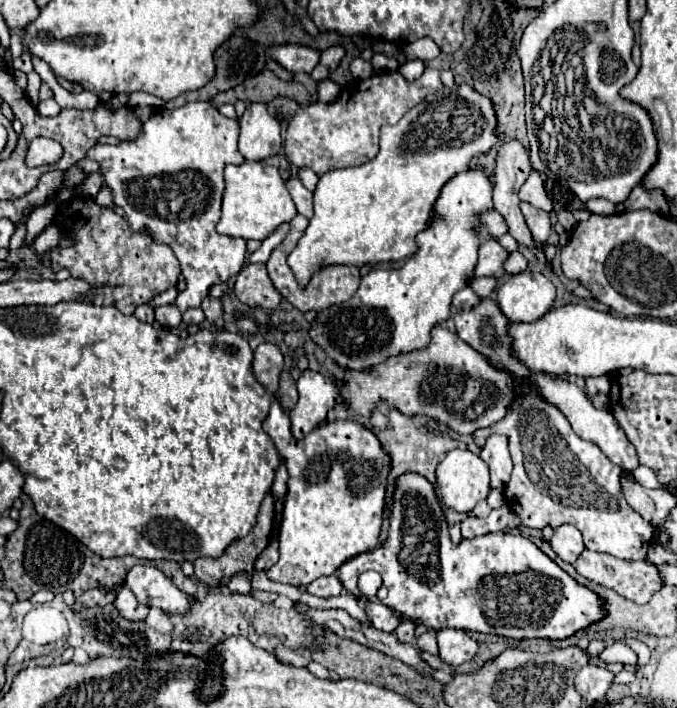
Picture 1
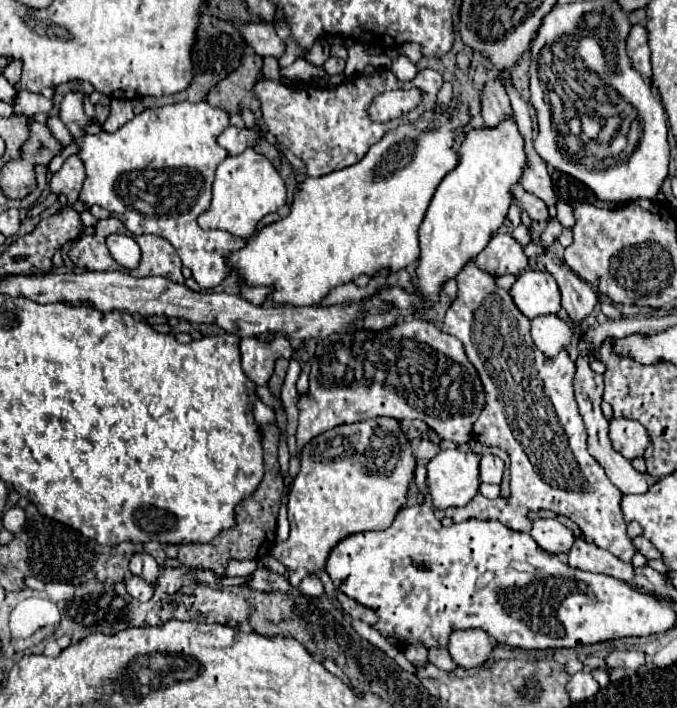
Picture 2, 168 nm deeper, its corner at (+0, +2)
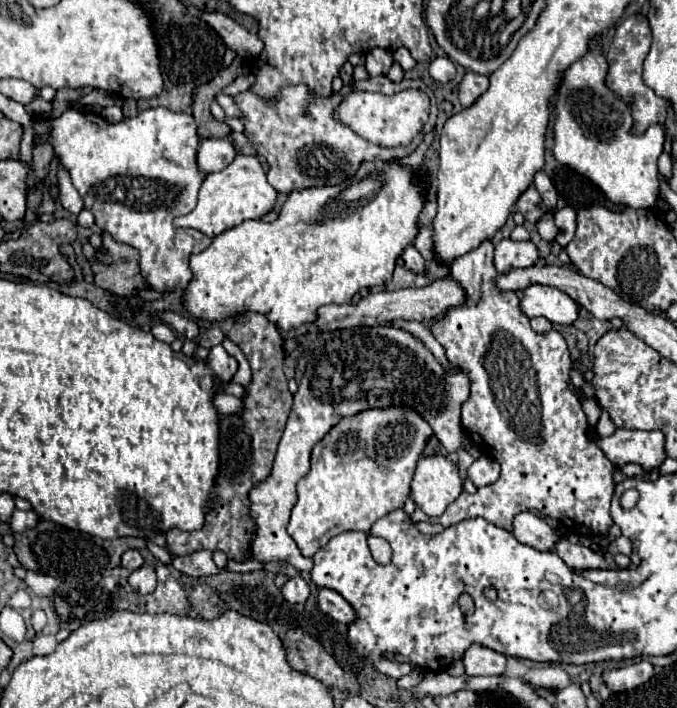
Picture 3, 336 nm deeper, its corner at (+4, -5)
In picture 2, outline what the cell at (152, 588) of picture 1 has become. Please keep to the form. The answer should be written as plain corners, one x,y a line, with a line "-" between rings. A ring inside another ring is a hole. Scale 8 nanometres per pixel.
135,553
129,561
129,571
133,575
141,575
145,581
151,581
153,585
159,577
159,565
149,553

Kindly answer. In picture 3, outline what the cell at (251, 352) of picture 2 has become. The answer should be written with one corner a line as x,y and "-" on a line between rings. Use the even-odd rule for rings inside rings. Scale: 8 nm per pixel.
235,350
235,360
239,362
239,370
233,376
233,382
241,384
241,386
251,384
251,368
249,368
249,362
247,362
247,358
245,358
245,354
241,350

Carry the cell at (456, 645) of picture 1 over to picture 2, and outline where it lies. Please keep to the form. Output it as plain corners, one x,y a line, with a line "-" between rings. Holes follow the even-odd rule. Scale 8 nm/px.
469,629
453,633
447,649
459,667
473,669
487,663
495,645
497,643
483,629

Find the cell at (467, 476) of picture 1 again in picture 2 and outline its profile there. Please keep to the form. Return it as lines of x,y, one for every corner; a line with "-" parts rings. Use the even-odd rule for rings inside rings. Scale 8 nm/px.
441,449
427,463
427,485
437,509
467,505
479,491
479,455
459,449

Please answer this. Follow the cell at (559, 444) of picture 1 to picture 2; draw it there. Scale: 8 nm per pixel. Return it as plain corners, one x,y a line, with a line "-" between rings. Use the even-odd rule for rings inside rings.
469,259
457,275
457,299
445,313
445,321
441,331
447,335
455,335
467,353
467,359
479,373
485,391
485,405
481,407
479,419
473,423
473,433
477,433
477,441
483,445
501,447
507,451
511,463
511,493
509,499
497,497
487,499
479,493
465,505
465,507
449,507
443,511
445,517
451,517
455,523
465,519
497,519
503,525
523,531
523,523
529,511
537,509
551,509
557,515
565,515
575,521
589,543
595,541
601,549
611,551
621,561
631,561
635,555
635,547
631,545
631,537
627,535
627,525
621,513
621,497
619,489
609,481
603,467
589,455
587,451
587,433
583,419
579,417
579,409
573,395
573,375
575,363
571,361
567,349
561,349
557,357
545,357
531,339
531,321
517,309
507,289
497,285
497,277
479,269
475,259

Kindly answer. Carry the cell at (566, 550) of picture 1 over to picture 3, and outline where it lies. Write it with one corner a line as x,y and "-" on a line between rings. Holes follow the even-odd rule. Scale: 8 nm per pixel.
521,512
513,520
513,536
527,546
533,546
541,552
553,550
555,544
561,540
555,530
537,514

